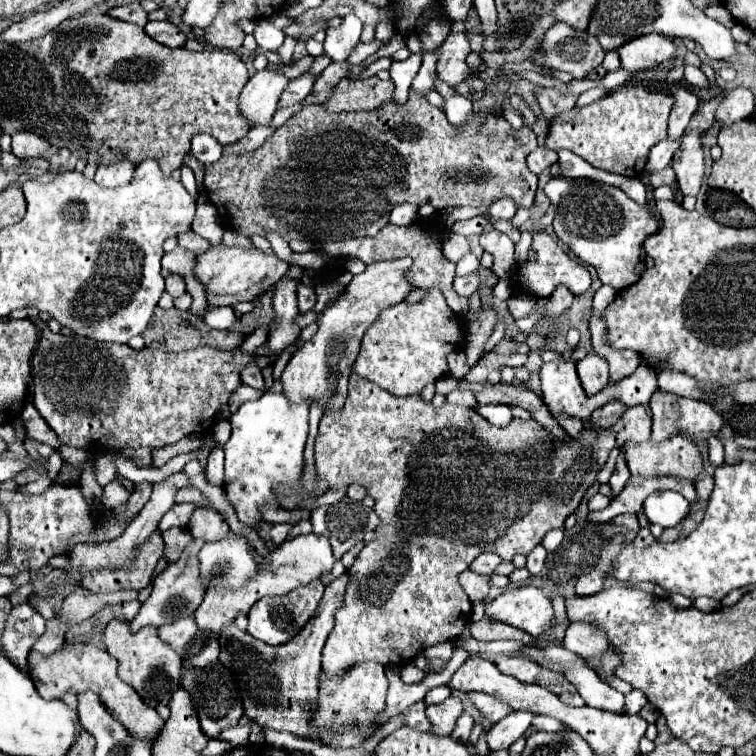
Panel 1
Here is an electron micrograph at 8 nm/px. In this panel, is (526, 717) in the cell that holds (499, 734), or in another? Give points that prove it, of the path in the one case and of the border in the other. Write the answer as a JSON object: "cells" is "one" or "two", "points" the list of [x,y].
{"cells":"one","points":[[501,736]]}

